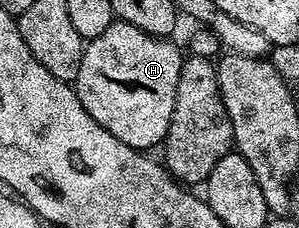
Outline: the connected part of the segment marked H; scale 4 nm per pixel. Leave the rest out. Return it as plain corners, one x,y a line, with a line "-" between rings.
114,20
102,36
91,39
84,47
82,68
78,68
78,76
74,89
78,100
82,100
82,108
110,132
110,136
118,136
122,144
141,152
151,151
151,146
159,147
170,128
170,116
174,116
174,96
178,92
178,76
184,63
182,50
168,38
155,38
153,34
142,32
142,28
134,28
134,24
126,24

